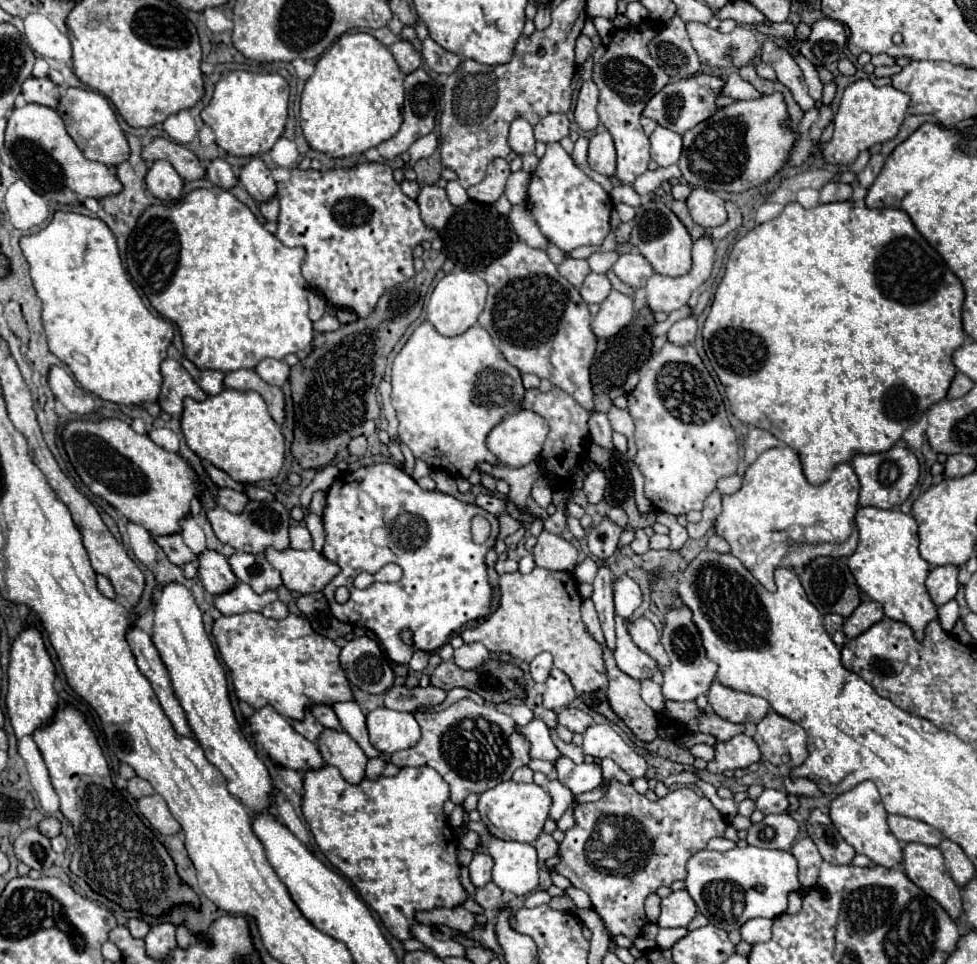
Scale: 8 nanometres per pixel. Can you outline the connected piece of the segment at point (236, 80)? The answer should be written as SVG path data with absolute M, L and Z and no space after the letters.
M233 70L215 84L209 106L201 110L201 118L215 132L215 142L235 156L257 156L269 152L283 136L288 116L289 84L279 74L255 74Z

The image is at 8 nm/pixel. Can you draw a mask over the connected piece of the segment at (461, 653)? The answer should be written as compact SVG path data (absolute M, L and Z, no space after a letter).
M463 644L455 650L453 662L459 668L479 668L489 658L489 650L483 644Z

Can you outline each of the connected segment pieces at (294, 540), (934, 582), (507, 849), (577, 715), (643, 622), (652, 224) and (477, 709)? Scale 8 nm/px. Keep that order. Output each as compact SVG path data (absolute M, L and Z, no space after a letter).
M295 524L289 528L289 538L291 538L291 548L295 550L309 550L311 548L311 534L303 524Z
M939 566L939 568L931 568L927 580L925 580L925 588L933 600L935 606L941 606L949 600L955 598L957 594L957 568L955 566Z
M469 822L469 830L475 830L479 834L479 848L475 852L485 852L493 858L493 882L503 890L511 892L515 896L527 896L533 890L537 890L539 884L539 866L537 866L537 852L531 844L521 844L521 842L505 842L499 838L489 836L487 828L481 822Z
M563 708L563 710L559 710L557 718L559 718L559 724L569 728L571 732L583 734L589 726L593 726L593 718L579 708Z
M637 618L637 620L633 620L629 634L631 634L633 642L635 642L643 652L647 652L651 658L655 658L655 660L659 662L661 668L669 666L667 652L663 650L659 632L657 632L657 628L653 626L651 620L647 620L647 618Z
M649 200L637 208L631 230L631 244L649 260L653 270L663 276L683 276L691 268L691 236L671 208L659 200Z
M459 700L445 708L439 714L415 714L417 724L421 726L421 740L407 750L393 752L389 762L403 768L403 766L429 766L437 770L451 788L451 800L461 804L469 794L481 794L505 780L511 780L513 772L529 762L529 742L523 734L515 730L513 718L507 714L497 712L493 706L479 706L473 700Z

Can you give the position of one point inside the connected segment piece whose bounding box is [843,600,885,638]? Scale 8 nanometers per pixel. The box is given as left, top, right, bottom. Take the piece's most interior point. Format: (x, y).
(866, 614)

